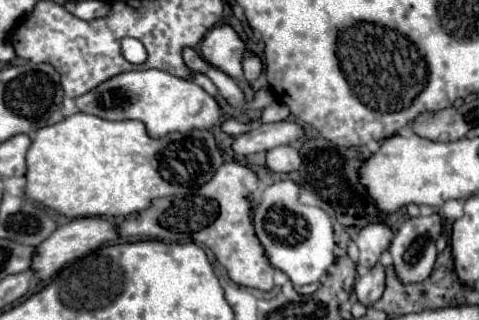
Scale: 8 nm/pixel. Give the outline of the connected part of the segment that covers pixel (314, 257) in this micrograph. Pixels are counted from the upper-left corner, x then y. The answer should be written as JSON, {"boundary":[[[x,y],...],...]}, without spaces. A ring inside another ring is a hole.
{"boundary":[[[276,180],[266,186],[254,206],[254,230],[268,262],[282,270],[294,286],[318,282],[334,262],[334,232],[330,216],[314,206],[298,202],[300,186],[294,180]]]}

